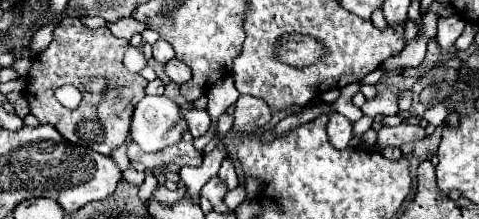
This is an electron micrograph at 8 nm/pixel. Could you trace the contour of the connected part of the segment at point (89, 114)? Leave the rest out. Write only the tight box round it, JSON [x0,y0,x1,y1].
[23,17,147,155]

